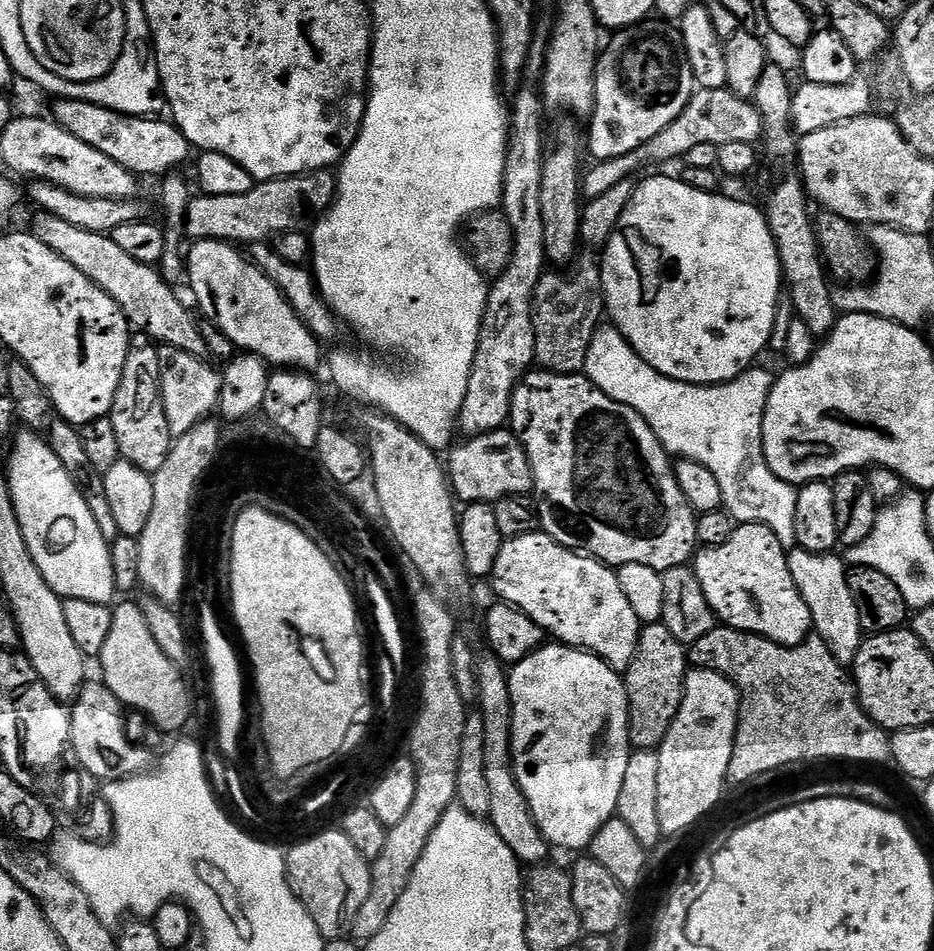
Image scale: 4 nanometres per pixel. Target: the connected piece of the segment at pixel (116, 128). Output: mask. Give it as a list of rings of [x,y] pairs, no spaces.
[[[56,100],[53,103],[51,119],[56,121],[62,130],[74,134],[74,138],[86,142],[86,146],[94,146],[98,154],[106,154],[106,158],[114,158],[137,177],[157,176],[163,178],[169,172],[177,171],[188,160],[190,145],[180,129],[168,118],[150,116],[127,116],[109,108],[103,108],[90,102],[77,100]]]

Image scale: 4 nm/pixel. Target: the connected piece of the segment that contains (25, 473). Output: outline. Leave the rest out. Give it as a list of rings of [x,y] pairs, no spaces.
[[[31,430],[18,432],[15,433],[17,436],[12,444],[12,453],[6,461],[8,485],[14,502],[14,514],[18,514],[18,526],[22,526],[22,538],[26,538],[26,546],[30,546],[30,554],[38,570],[42,570],[42,578],[46,578],[49,586],[64,600],[82,598],[82,602],[111,605],[118,593],[114,582],[114,566],[110,562],[110,544],[106,538],[102,538],[88,505],[87,495],[58,460],[58,455],[54,454],[43,435]]]

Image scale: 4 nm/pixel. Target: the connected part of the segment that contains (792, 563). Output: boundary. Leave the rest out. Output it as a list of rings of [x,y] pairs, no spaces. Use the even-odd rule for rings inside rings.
[[[797,547],[788,552],[788,565],[794,578],[794,586],[798,586],[810,610],[815,635],[819,636],[822,642],[826,642],[826,646],[840,664],[855,665],[856,655],[866,636],[860,630],[858,602],[854,602],[854,594],[850,594],[849,565],[843,564],[832,552],[811,552]]]

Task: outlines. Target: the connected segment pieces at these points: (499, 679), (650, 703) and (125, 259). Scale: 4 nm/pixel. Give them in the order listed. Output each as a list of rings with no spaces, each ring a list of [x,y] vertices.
[[[481,651],[476,657],[476,677],[480,699],[478,711],[486,725],[486,782],[490,789],[490,810],[487,819],[492,829],[500,835],[502,842],[514,850],[521,865],[543,864],[549,859],[550,845],[542,830],[534,822],[526,794],[516,781],[516,772],[512,769],[512,695],[508,685],[509,669],[492,653]]]
[[[664,623],[645,624],[640,630],[636,657],[623,673],[624,688],[628,691],[628,743],[636,750],[656,750],[670,734],[674,718],[684,697],[684,683],[690,671],[690,656],[686,646],[670,634]]]
[[[43,210],[35,214],[30,225],[33,235],[86,274],[107,296],[114,298],[135,329],[137,327],[148,334],[149,339],[167,347],[184,350],[200,359],[210,358],[209,346],[200,332],[199,323],[176,299],[173,287],[157,267],[138,262],[105,233],[84,232]]]

